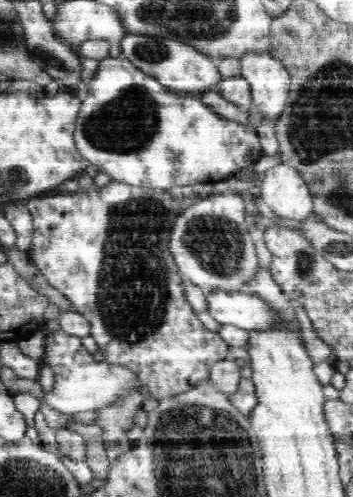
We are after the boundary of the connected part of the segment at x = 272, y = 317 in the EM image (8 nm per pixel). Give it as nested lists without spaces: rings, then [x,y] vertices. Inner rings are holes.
[[[211,290],[206,292],[206,301],[208,301],[208,313],[212,318],[220,324],[232,324],[238,328],[242,328],[248,332],[264,332],[270,328],[291,328],[291,330],[299,330],[301,340],[303,333],[299,320],[296,319],[280,319],[280,315],[268,305],[261,296],[254,296],[242,290]]]

